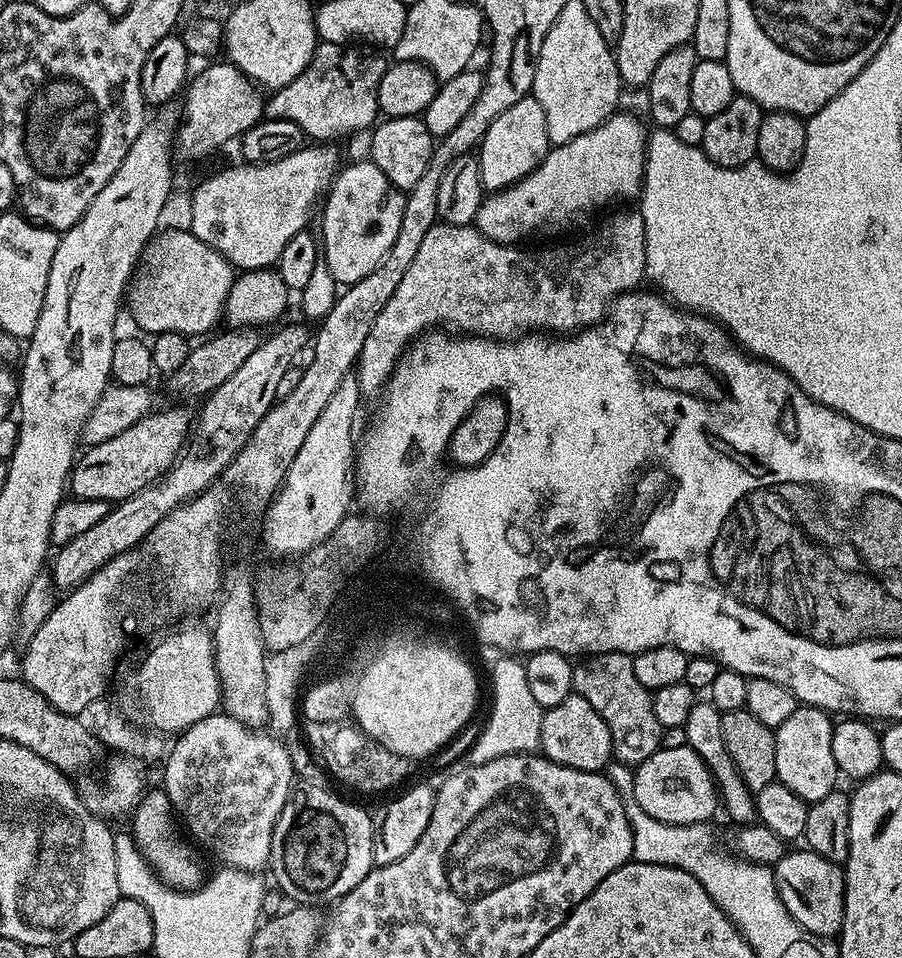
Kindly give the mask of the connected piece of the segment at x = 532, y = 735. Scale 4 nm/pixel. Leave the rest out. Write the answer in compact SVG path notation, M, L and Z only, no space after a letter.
M504 654L492 664L492 709L488 712L488 721L484 729L476 736L472 749L468 752L469 765L485 764L494 758L532 754L539 749L540 731L545 709L534 702L530 694L530 682L526 682L526 670L515 655Z

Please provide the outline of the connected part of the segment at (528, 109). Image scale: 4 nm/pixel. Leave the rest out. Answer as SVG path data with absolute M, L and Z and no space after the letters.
M529 94L514 102L510 110L498 114L498 118L490 122L490 130L486 130L480 139L478 159L482 186L492 194L503 192L533 172L544 161L548 151L550 145L546 134L546 114L536 97Z

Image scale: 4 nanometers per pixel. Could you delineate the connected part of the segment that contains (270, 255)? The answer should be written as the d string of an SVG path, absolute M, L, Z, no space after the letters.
M305 146L299 148L294 154L290 154L286 158L282 158L278 162L270 162L269 164L245 164L237 163L237 168L224 168L221 172L214 176L208 177L202 184L198 185L192 192L192 224L190 231L194 233L202 242L206 242L206 246L210 246L214 250L218 250L218 254L225 256L233 269L236 270L251 270L253 268L272 268L277 263L282 254L282 246L286 246L286 242L290 242L290 238L294 238L294 234L305 231L309 227L308 219L317 211L318 205L321 203L322 197L327 193L337 171L338 163L336 164L336 152L330 148L332 146L314 146L311 148Z

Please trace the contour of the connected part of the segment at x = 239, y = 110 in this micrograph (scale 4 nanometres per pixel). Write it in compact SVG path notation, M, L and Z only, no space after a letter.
M212 62L209 68L204 68L200 73L193 75L191 77L190 83L187 85L186 91L183 93L182 101L184 100L184 104L182 103L182 119L174 133L174 148L177 153L181 152L182 155L185 156L188 160L200 160L203 156L208 156L211 152L216 152L220 147L223 146L227 140L235 141L237 138L244 135L246 130L250 130L252 127L259 122L259 120L265 119L265 103L266 96L263 91L253 82L253 80L247 76L246 74L242 74L242 70L238 70L232 64L227 62L221 62L221 64L216 64L220 62Z

